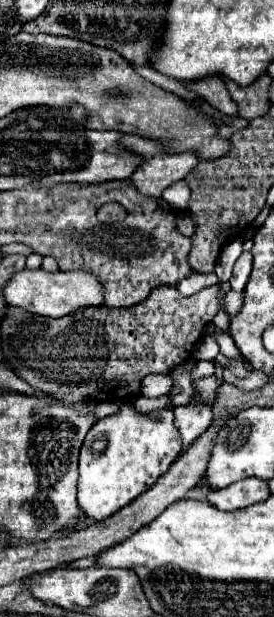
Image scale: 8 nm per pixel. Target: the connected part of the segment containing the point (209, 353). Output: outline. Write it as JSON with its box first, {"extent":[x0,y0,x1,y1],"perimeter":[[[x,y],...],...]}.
{"extent":[194,336,220,360],"perimeter":[[[213,336],[204,337],[198,344],[194,355],[198,360],[211,360],[216,358],[220,348]]]}

